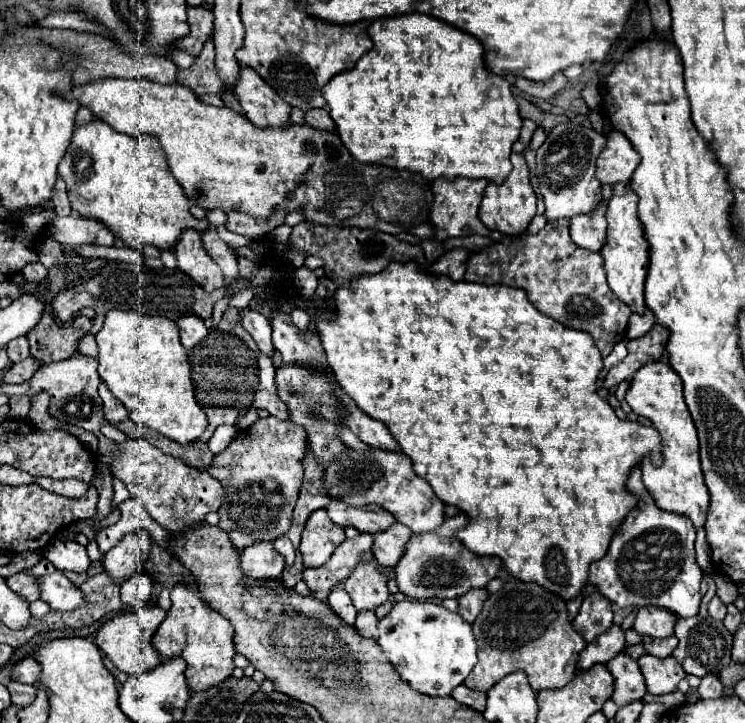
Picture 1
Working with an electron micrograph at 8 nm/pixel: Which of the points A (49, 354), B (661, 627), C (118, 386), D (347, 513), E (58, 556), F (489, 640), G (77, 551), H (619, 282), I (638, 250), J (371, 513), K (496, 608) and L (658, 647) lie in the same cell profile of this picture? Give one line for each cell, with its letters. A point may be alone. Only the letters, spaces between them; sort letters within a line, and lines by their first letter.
A
B
C
D J
E G
F K
H I
L

